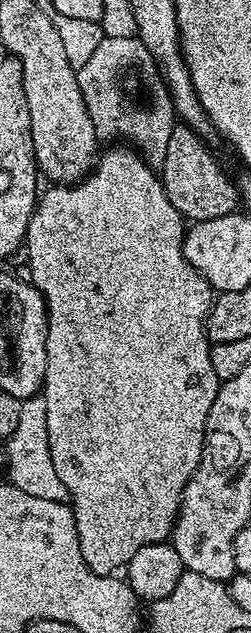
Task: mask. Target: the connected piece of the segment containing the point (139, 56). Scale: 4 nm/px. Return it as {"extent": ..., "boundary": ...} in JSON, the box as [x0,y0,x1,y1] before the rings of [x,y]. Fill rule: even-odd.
{"extent":[77,36,176,169],"boundary":[[[105,36],[92,53],[90,59],[77,69],[79,89],[82,90],[83,101],[90,111],[95,132],[101,140],[110,138],[126,138],[131,136],[131,143],[152,168],[163,169],[166,160],[167,145],[176,123],[175,108],[171,96],[159,77],[153,55],[142,44],[138,36],[130,38],[112,38]],[[132,66],[137,66],[143,82],[146,84],[147,104],[136,104],[126,96],[120,82],[122,76]]]}

